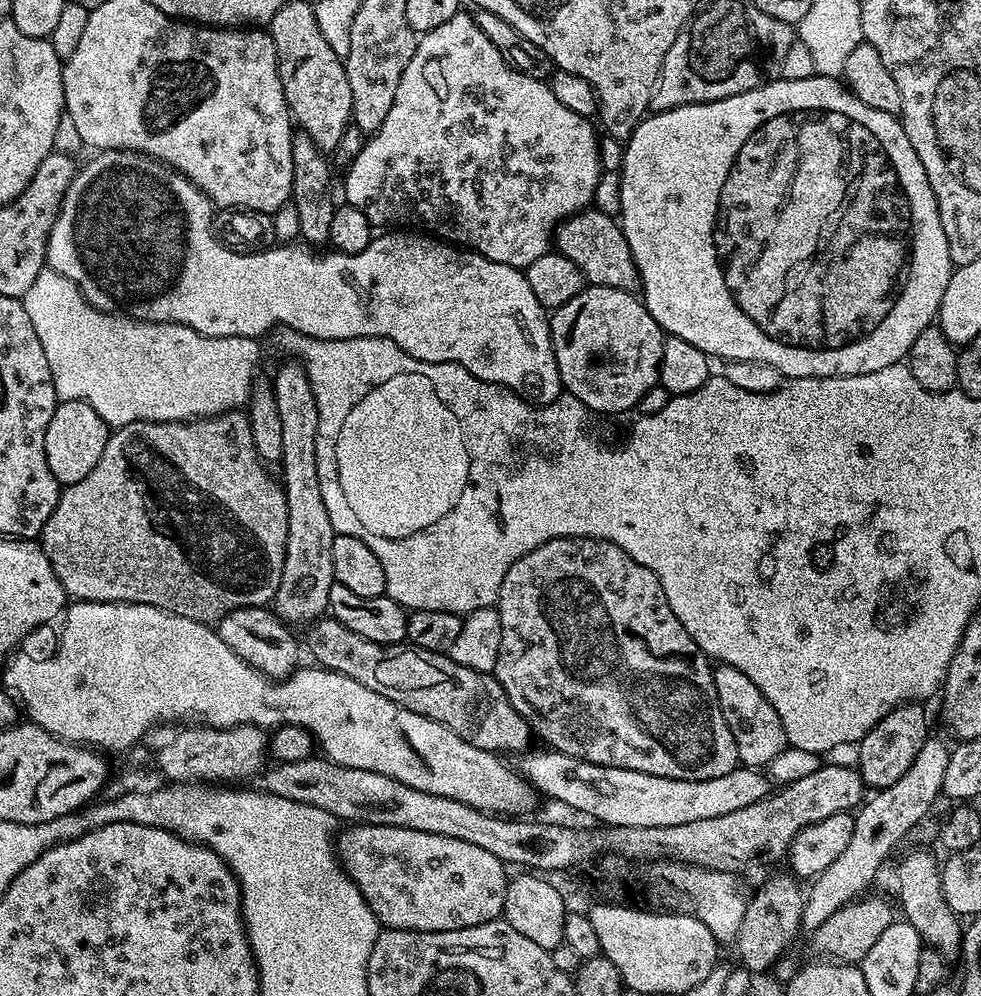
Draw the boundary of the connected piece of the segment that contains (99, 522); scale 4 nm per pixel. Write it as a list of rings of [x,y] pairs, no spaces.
[[[221,414],[211,418],[193,418],[174,422],[135,420],[121,424],[109,435],[106,450],[98,458],[98,466],[82,478],[82,482],[67,485],[60,493],[58,506],[40,532],[38,543],[44,549],[50,566],[73,601],[126,602],[145,604],[178,614],[182,618],[197,620],[209,626],[215,625],[227,612],[239,608],[268,606],[276,599],[276,591],[282,578],[282,566],[286,562],[286,498],[279,483],[264,480],[264,468],[252,441],[252,425],[244,414]]]

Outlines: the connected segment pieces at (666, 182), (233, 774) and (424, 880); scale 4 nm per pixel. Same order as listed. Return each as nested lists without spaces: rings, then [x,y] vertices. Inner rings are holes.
[[[811,76],[802,78],[802,82],[773,79],[761,84],[754,90],[746,90],[742,94],[734,94],[730,98],[722,98],[705,104],[687,104],[671,108],[665,112],[652,112],[636,125],[624,144],[624,161],[620,167],[620,189],[622,202],[618,223],[626,234],[626,242],[630,246],[630,254],[634,256],[636,269],[640,275],[642,299],[654,322],[664,329],[665,333],[678,338],[686,338],[690,346],[698,346],[709,358],[720,356],[725,360],[757,360],[770,362],[770,366],[778,366],[781,377],[799,378],[802,376],[857,376],[870,374],[874,370],[882,370],[891,364],[901,363],[907,357],[910,346],[914,346],[914,338],[922,334],[940,315],[942,294],[946,294],[946,286],[950,282],[954,265],[950,258],[950,246],[946,242],[946,230],[942,230],[942,222],[938,214],[938,202],[934,198],[934,190],[930,190],[930,182],[926,178],[926,170],[922,170],[922,162],[918,162],[918,154],[914,154],[914,146],[910,146],[910,138],[906,134],[903,123],[897,117],[886,114],[882,110],[874,110],[874,106],[866,106],[839,79],[830,76]]]
[[[242,724],[234,728],[184,726],[155,753],[154,764],[159,775],[168,782],[216,782],[212,780],[244,780],[265,767],[270,740],[265,729],[255,724]]]
[[[353,823],[344,832],[344,845],[338,848],[338,859],[345,872],[372,907],[384,928],[405,928],[415,932],[462,930],[497,919],[504,911],[504,899],[510,879],[506,865],[462,838],[446,838],[442,834],[426,834],[389,824]]]

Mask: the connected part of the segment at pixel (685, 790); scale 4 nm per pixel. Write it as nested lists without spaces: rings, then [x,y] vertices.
[[[528,750],[515,761],[514,767],[544,797],[549,796],[584,816],[593,816],[601,820],[601,825],[613,828],[653,828],[654,826],[683,826],[686,822],[699,822],[702,818],[718,818],[721,814],[730,814],[734,810],[742,810],[746,806],[766,798],[770,791],[770,780],[759,768],[738,766],[730,770],[730,774],[722,774],[722,778],[706,778],[705,780],[679,780],[678,778],[662,778],[658,774],[646,774],[642,770],[626,770],[614,766],[602,766],[594,762],[586,762],[582,758],[574,758],[565,752]]]

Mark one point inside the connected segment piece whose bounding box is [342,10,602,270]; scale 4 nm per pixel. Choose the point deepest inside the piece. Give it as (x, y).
(473, 152)

